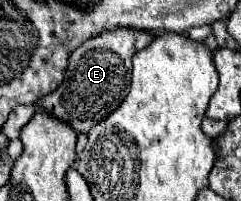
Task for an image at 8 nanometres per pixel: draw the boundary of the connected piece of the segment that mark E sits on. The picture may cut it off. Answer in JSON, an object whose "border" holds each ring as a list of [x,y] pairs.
{"border":[[[115,27],[111,31],[103,31],[103,35],[87,39],[71,53],[63,83],[37,103],[39,111],[51,113],[55,119],[69,123],[77,133],[87,133],[113,113],[127,97],[131,85],[131,57],[153,39],[155,35],[151,31],[135,31],[129,27]]]}

